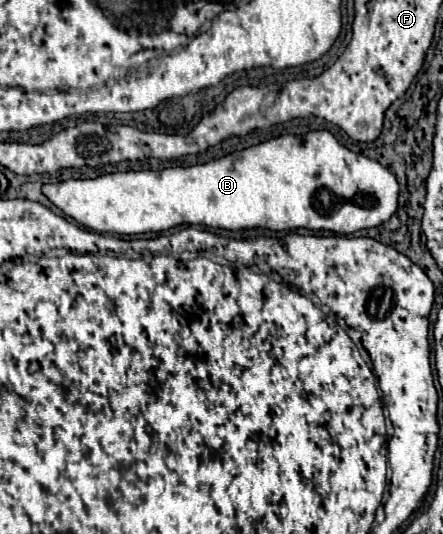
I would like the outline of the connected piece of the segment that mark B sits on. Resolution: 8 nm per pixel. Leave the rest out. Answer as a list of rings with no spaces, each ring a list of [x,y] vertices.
[[[308,132],[306,138],[280,136],[258,146],[234,152],[226,158],[212,160],[202,166],[166,168],[162,172],[114,172],[92,180],[66,180],[60,184],[46,184],[44,194],[64,214],[92,232],[108,232],[120,236],[138,236],[146,232],[164,232],[180,224],[206,226],[222,230],[328,230],[336,234],[354,234],[358,230],[374,228],[390,220],[398,210],[398,182],[394,174],[380,162],[354,154],[344,148],[330,132]]]

